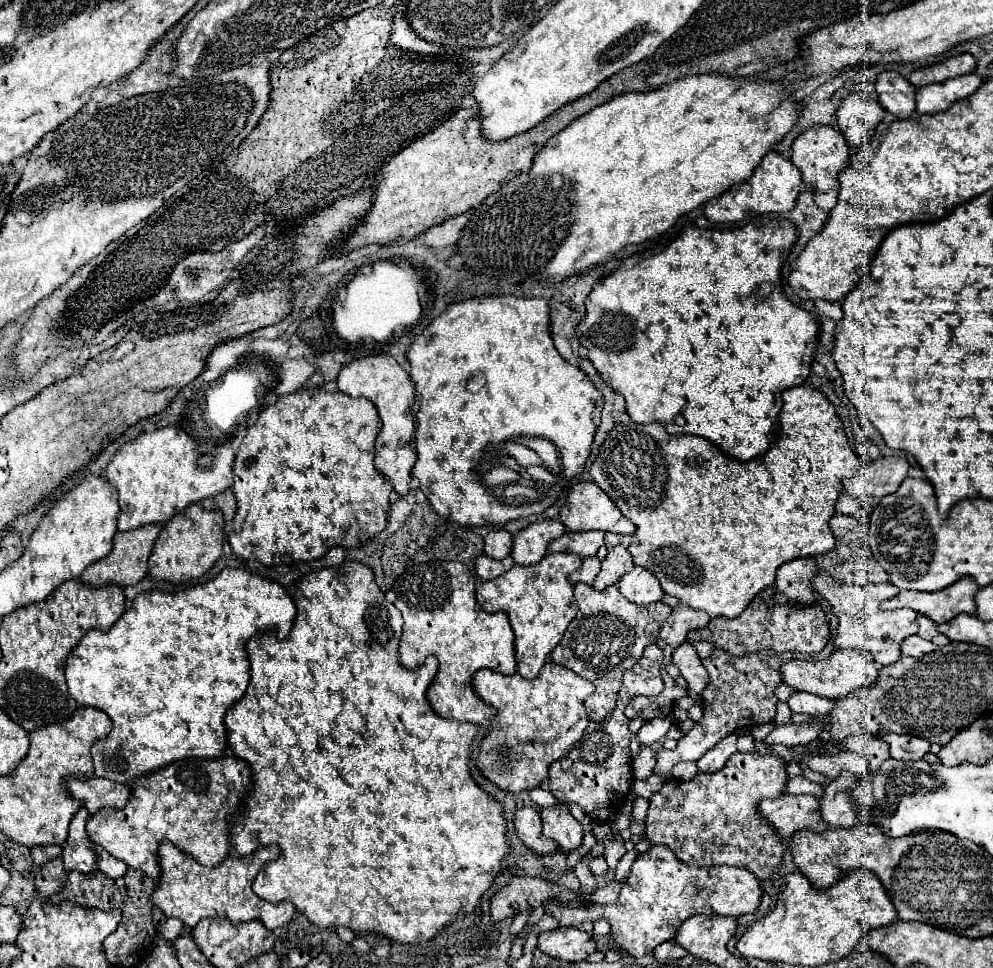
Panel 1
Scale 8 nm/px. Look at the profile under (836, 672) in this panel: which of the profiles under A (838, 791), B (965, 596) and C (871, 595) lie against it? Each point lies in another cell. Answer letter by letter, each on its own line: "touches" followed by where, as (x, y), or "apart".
A: apart
B: apart
C: touches (863, 651)

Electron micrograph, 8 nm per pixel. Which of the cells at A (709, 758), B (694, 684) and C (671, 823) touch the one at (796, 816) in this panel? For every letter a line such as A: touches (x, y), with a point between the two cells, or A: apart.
A: apart
B: apart
C: touches (765, 819)

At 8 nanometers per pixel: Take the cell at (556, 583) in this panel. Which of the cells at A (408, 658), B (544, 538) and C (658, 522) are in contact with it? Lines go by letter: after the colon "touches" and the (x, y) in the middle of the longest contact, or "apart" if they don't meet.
A: touches (508, 622)
B: touches (532, 563)
C: apart

